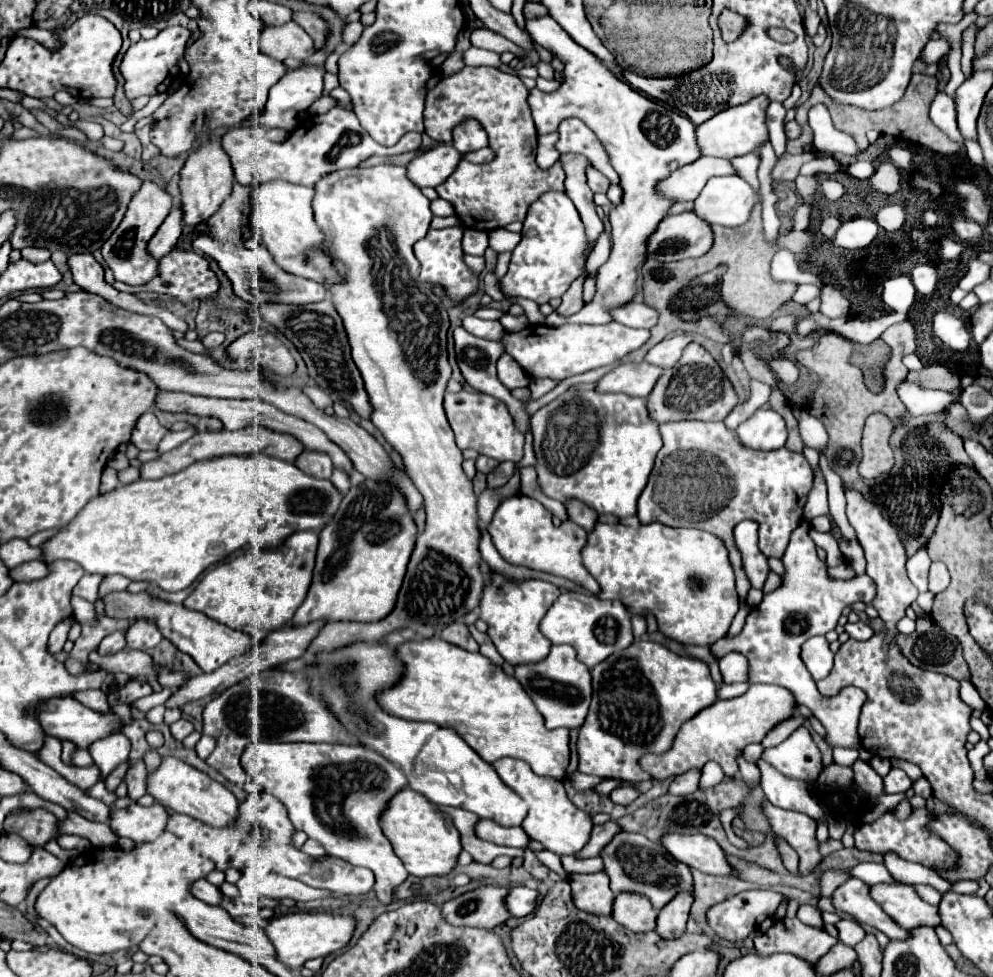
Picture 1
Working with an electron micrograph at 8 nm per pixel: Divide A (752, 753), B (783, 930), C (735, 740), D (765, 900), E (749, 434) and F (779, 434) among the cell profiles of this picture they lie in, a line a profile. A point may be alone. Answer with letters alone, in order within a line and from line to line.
A
B
C
D
E F

